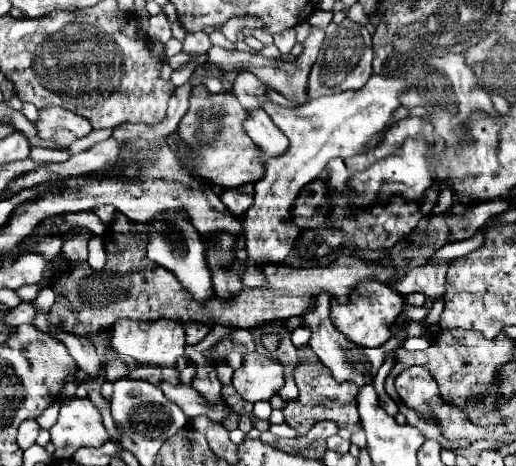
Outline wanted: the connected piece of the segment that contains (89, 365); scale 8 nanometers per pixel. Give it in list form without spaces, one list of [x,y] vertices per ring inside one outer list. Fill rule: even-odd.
[[[39,312],[39,318],[35,318],[35,326],[41,332],[49,334],[51,338],[57,338],[59,342],[63,342],[67,346],[69,354],[75,358],[77,366],[85,374],[89,374],[89,376],[97,376],[99,374],[103,360],[101,360],[101,356],[97,356],[95,346],[91,344],[91,340],[87,336],[77,336],[77,334],[71,334],[71,332],[59,328],[57,324],[49,324],[45,312]]]

